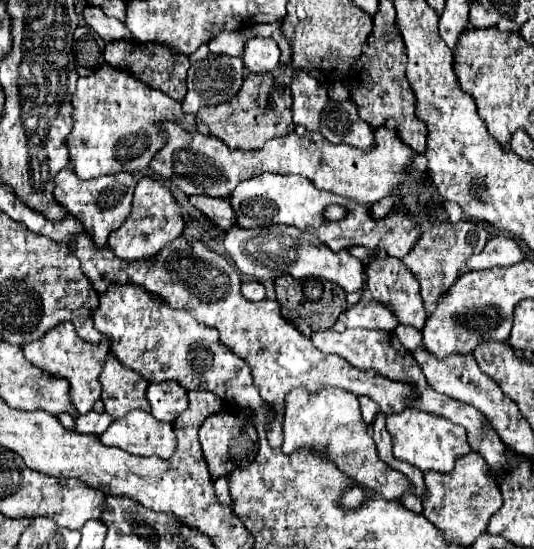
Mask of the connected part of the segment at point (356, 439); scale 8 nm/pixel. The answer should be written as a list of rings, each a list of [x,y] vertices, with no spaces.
[[[303,386],[295,388],[285,398],[285,420],[283,420],[283,452],[291,454],[299,448],[307,448],[319,454],[329,456],[337,464],[337,468],[357,480],[363,488],[379,492],[387,500],[399,500],[409,492],[409,482],[401,476],[401,472],[389,468],[379,456],[375,442],[365,428],[359,412],[357,396],[337,390],[337,388],[321,388],[317,392],[307,392]]]

